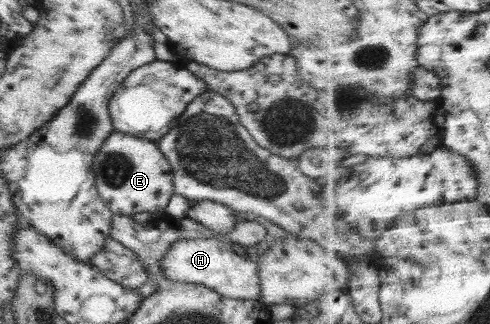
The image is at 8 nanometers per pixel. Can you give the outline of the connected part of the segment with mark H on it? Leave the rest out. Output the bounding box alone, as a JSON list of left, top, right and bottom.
[158,240,261,302]

